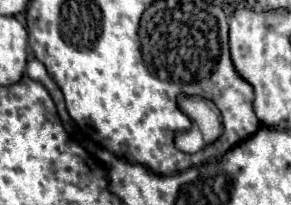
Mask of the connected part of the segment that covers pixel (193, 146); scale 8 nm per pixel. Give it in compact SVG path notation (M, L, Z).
M192 124L190 130L176 132L174 144L182 152L198 152L200 150L200 130L196 130L196 124Z

